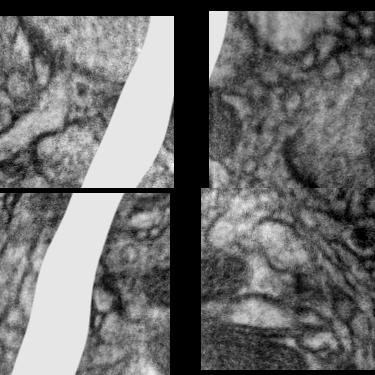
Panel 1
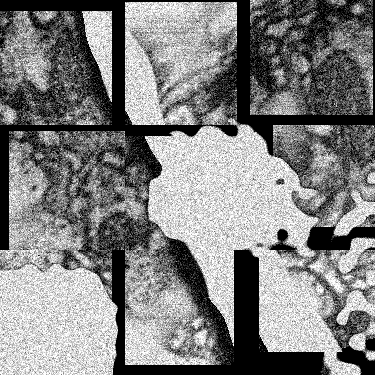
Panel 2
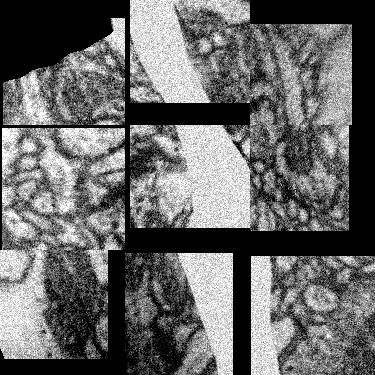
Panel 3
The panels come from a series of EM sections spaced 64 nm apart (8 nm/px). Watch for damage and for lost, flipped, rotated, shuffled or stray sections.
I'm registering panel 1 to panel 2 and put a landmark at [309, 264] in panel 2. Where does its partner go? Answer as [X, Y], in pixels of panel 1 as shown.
[20, 307]

